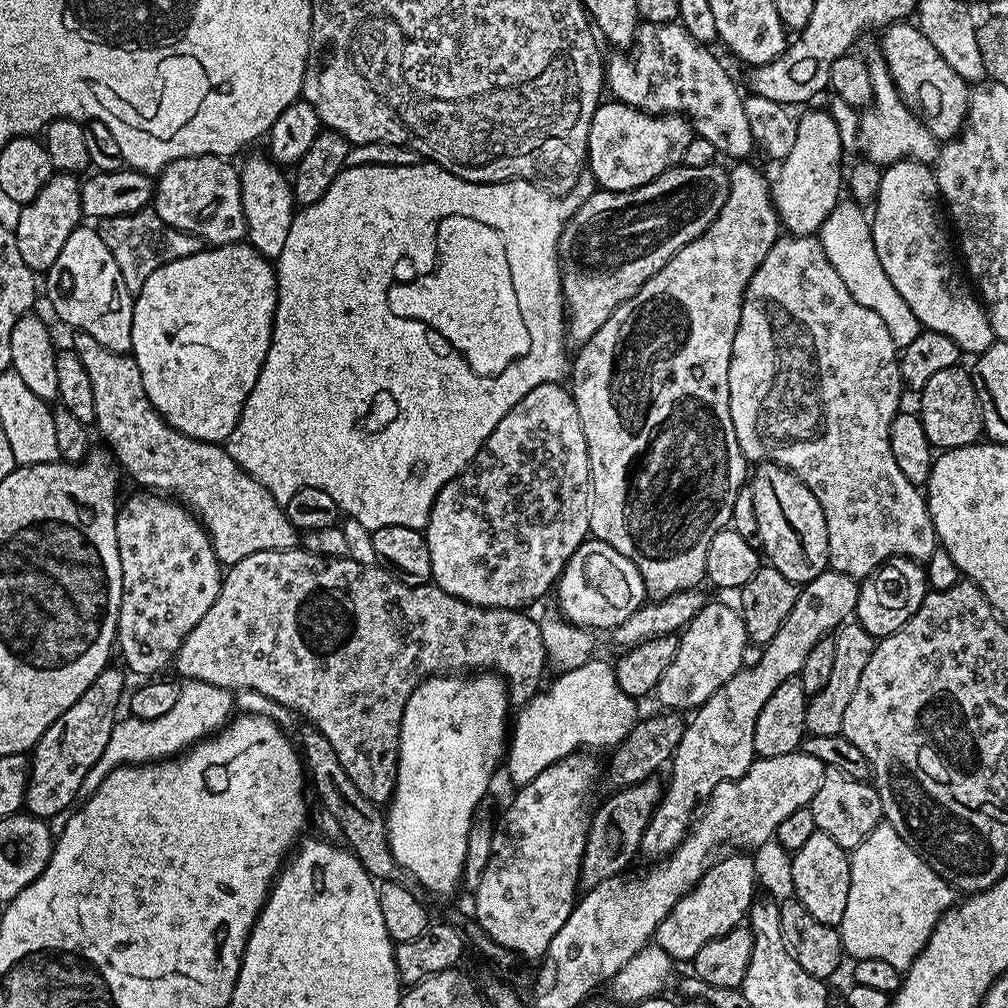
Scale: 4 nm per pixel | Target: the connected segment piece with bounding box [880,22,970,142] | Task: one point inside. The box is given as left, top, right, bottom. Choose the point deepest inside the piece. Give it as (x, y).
(920, 73)

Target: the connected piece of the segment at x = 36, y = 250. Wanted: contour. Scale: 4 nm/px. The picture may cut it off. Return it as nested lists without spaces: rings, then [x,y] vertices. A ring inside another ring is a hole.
[[[56,172],[38,190],[36,197],[29,204],[23,205],[18,226],[14,229],[18,251],[22,253],[22,262],[30,266],[30,270],[37,274],[47,273],[50,266],[54,266],[54,258],[58,258],[62,246],[66,246],[66,238],[74,234],[74,230],[81,227],[84,211],[82,210],[81,181],[71,172]]]

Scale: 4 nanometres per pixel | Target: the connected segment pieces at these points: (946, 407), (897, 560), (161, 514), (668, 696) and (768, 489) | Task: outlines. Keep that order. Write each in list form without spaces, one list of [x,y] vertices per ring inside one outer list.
[[[964,366],[950,370],[942,370],[934,374],[926,386],[919,389],[920,408],[918,415],[922,422],[922,430],[926,430],[926,438],[933,449],[965,448],[977,443],[984,431],[984,418],[980,406],[980,394],[971,371]]]
[[[894,556],[859,581],[860,593],[854,613],[855,623],[862,625],[873,638],[894,634],[922,606],[925,594],[930,590],[925,565],[904,556]]]
[[[144,490],[139,493],[141,496],[132,496],[128,501],[119,505],[116,514],[116,533],[118,534],[118,558],[122,562],[122,602],[120,603],[120,613],[118,614],[118,626],[116,627],[116,644],[118,652],[124,655],[122,661],[123,667],[129,673],[137,672],[138,675],[144,676],[140,678],[152,678],[160,672],[164,667],[173,663],[174,657],[178,649],[182,646],[184,639],[194,630],[194,626],[198,626],[198,622],[202,622],[202,618],[206,614],[206,610],[210,610],[210,606],[214,606],[214,598],[218,598],[220,593],[220,581],[222,579],[222,565],[220,559],[216,557],[216,551],[212,545],[212,539],[208,537],[208,531],[199,519],[181,501],[175,498],[169,498],[164,494],[153,494],[151,491]]]
[[[706,602],[698,615],[688,623],[679,633],[678,639],[680,645],[674,654],[674,662],[666,666],[666,674],[662,674],[660,684],[655,690],[655,699],[658,698],[663,706],[668,710],[695,710],[701,706],[707,705],[712,696],[727,680],[734,678],[734,674],[745,667],[744,651],[750,648],[750,641],[746,634],[744,620],[740,617],[739,611],[728,604],[712,604]]]
[[[771,461],[759,463],[755,467],[750,487],[758,521],[757,541],[767,563],[801,586],[827,571],[829,535],[826,516],[813,492],[791,471]]]

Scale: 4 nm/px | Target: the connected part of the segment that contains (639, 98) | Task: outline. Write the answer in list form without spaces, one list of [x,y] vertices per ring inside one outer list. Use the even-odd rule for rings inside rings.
[[[679,22],[674,24],[646,24],[641,23],[636,30],[636,38],[634,41],[634,51],[631,53],[632,60],[628,57],[629,53],[624,50],[616,50],[613,51],[613,56],[610,55],[606,60],[606,88],[610,93],[613,92],[615,99],[619,101],[621,104],[628,104],[631,108],[637,108],[638,110],[642,110],[643,112],[651,112],[653,114],[679,114],[685,117],[689,124],[692,125],[693,133],[696,136],[701,136],[702,138],[706,138],[706,142],[710,142],[710,146],[714,146],[717,150],[717,153],[721,157],[729,156],[732,159],[732,162],[744,162],[749,159],[748,156],[751,152],[754,152],[756,148],[756,143],[754,142],[754,138],[750,134],[750,122],[746,122],[746,110],[744,109],[744,96],[742,92],[739,92],[736,89],[736,84],[732,81],[732,76],[727,72],[726,69],[720,65],[720,60],[715,56],[714,53],[708,52],[709,50],[705,45],[700,44],[694,38],[690,38],[690,34],[686,31],[686,29],[681,26]]]

